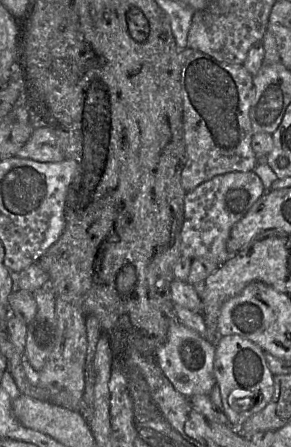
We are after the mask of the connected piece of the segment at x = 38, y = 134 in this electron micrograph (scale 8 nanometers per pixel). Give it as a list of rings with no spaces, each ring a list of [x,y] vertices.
[[[36,126],[17,156],[45,163],[56,163],[64,159],[53,131],[47,126]]]

